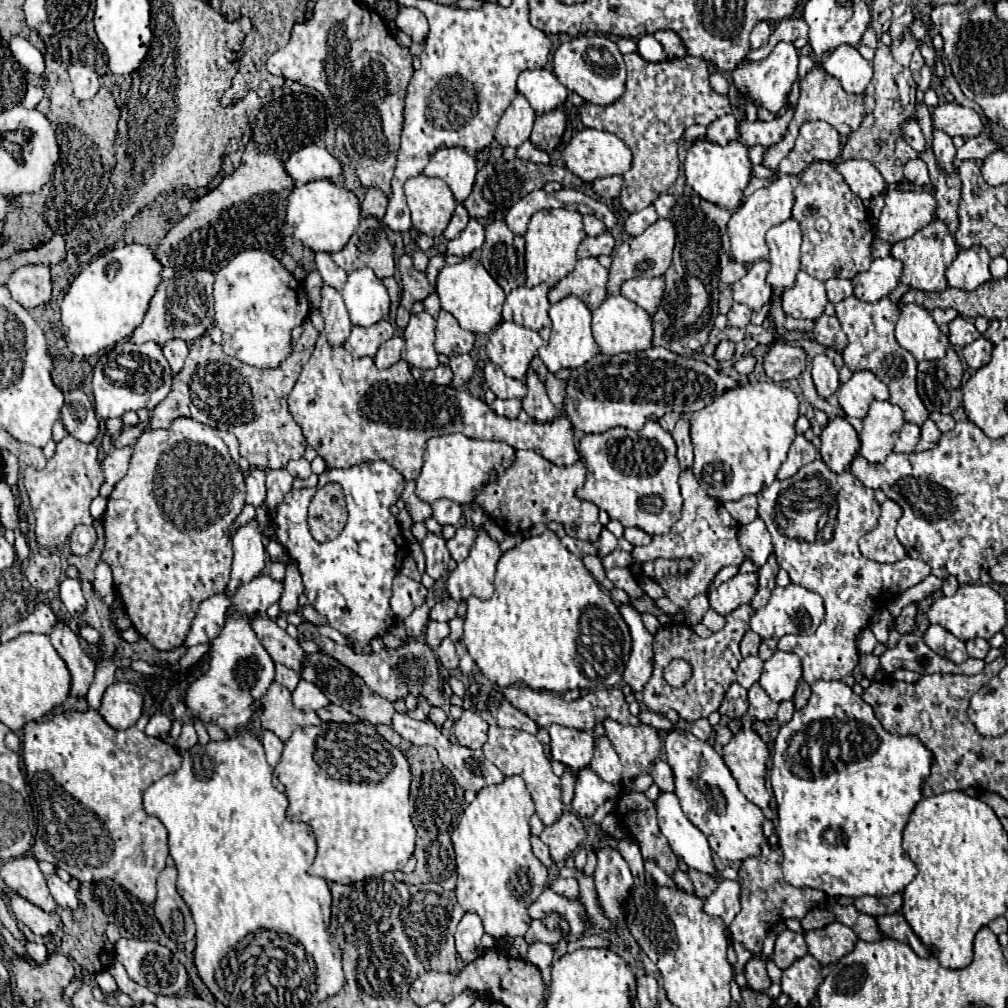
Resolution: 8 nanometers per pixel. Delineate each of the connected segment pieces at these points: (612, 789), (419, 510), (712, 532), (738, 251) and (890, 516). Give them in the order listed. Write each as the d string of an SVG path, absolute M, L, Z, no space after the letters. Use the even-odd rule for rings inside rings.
M584 767L576 773L576 793L572 799L572 809L580 817L592 817L594 811L608 799L616 799L624 793L622 783L602 781L590 767Z
M406 481L404 491L402 491L402 501L406 503L406 509L414 521L424 521L426 517L432 515L432 507L430 503L418 499L414 489L416 489L416 481Z
M682 469L680 473L680 489L682 489L682 497L684 497L684 509L682 509L682 517L680 521L670 529L668 535L654 535L652 543L646 547L634 547L632 551L632 565L630 571L638 573L638 569L642 569L642 565L646 565L648 561L654 561L658 557L662 559L692 559L694 565L690 571L686 573L670 573L666 577L662 577L662 581L658 581L658 585L666 591L666 597L678 605L680 609L688 609L688 603L692 597L700 595L700 593L708 593L716 573L726 567L726 565L742 565L744 561L744 553L738 545L736 533L738 533L738 523L730 517L730 513L726 513L724 505L720 501L714 501L696 481L696 477L692 475L692 469Z
M778 175L776 181L772 181L768 187L762 187L754 191L732 215L728 221L728 237L730 237L730 249L734 255L734 261L738 263L754 263L768 257L768 245L764 241L764 235L770 227L790 219L790 211L794 205L794 189L798 187L796 175Z
M886 499L878 527L860 539L860 553L878 563L896 563L906 557L904 545L896 537L896 523L902 517L902 507Z

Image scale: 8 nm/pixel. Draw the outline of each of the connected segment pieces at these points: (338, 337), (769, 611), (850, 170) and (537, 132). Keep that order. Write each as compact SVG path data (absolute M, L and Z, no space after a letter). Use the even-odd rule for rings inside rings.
M324 285L320 311L322 311L324 323L326 323L326 335L328 335L330 345L342 345L350 335L352 321L348 317L348 311L346 311L346 305L342 301L340 291Z
M790 583L788 587L776 587L772 591L766 607L758 609L750 619L750 629L758 633L762 639L780 639L786 633L814 633L824 617L824 603L818 593L812 593L800 585Z
M850 159L838 163L836 169L860 199L874 199L886 191L886 181L870 161Z
M554 109L550 113L544 113L540 117L536 117L530 141L544 151L552 151L560 141L562 141L562 133L564 133L564 125L566 125L566 115L560 109Z

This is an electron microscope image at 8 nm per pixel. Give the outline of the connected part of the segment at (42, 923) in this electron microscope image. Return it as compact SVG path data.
M12 895L10 911L16 915L18 921L22 921L26 927L30 927L34 935L54 935L58 931L58 921L50 913L42 911L40 907L32 905L30 901L26 901L18 895Z

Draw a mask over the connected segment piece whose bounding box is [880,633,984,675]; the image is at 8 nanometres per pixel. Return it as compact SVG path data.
M914 633L902 635L896 647L892 647L892 649L888 647L880 655L880 667L886 673L892 673L894 669L898 669L894 665L894 659L898 659L902 663L902 669L916 671L920 675L930 675L930 673L964 673L964 675L974 675L974 673L980 673L984 669L984 661L982 659L966 659L960 665L942 659L940 655L936 655L924 643L924 639L920 635L914 635Z

